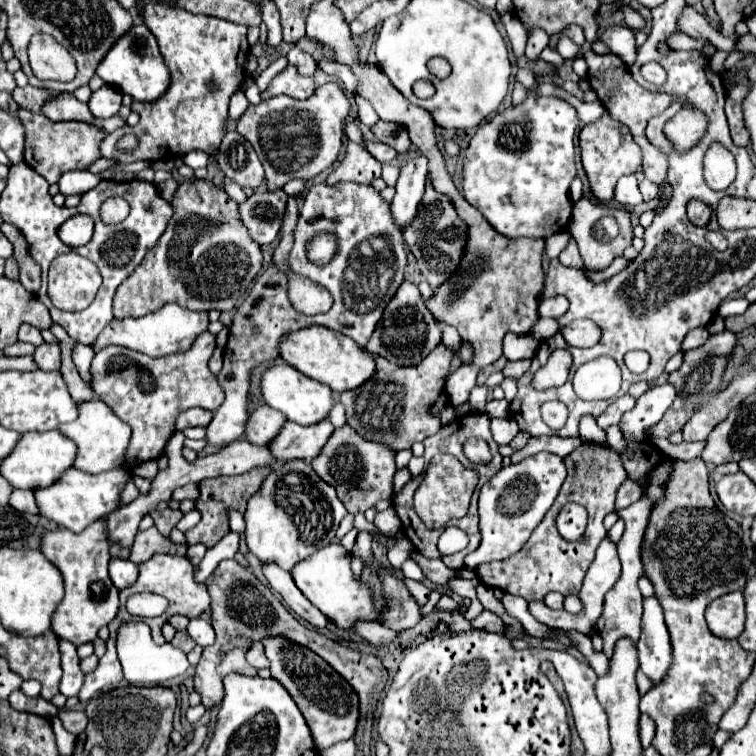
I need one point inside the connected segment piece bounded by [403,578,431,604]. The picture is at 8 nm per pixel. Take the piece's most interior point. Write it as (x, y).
(421, 593)

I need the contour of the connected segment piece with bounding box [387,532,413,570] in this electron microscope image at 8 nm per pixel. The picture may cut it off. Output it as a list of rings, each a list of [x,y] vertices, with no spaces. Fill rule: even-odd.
[[[399,532],[397,536],[399,536],[399,542],[397,542],[397,546],[395,546],[395,548],[391,548],[391,550],[387,552],[387,556],[389,556],[391,566],[393,566],[395,570],[401,570],[401,564],[407,560],[409,550],[413,550],[413,546],[409,544],[409,540],[407,540],[401,532]]]

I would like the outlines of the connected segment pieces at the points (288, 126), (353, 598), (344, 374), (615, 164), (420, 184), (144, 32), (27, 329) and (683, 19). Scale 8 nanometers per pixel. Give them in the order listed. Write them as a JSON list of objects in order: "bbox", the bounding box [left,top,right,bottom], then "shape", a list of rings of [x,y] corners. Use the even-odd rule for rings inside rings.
[{"bbox":[237,84,349,192],"shape":[[[337,84],[321,86],[307,100],[275,96],[259,104],[249,104],[237,120],[237,132],[251,142],[263,168],[269,192],[279,190],[289,180],[309,180],[337,160],[341,150],[343,126],[349,118],[349,100]]]},{"bbox":[291,544,379,630],"shape":[[[329,544],[309,558],[301,560],[293,570],[291,576],[297,584],[297,588],[305,594],[305,598],[317,606],[327,618],[331,618],[337,626],[351,630],[353,624],[363,618],[363,620],[379,620],[379,610],[373,608],[371,592],[365,584],[357,582],[351,572],[351,554],[341,546],[341,544]]]},{"bbox":[279,326,375,392],"shape":[[[305,326],[301,330],[289,332],[279,340],[279,356],[297,368],[301,374],[327,384],[333,392],[353,390],[375,372],[375,362],[371,354],[365,354],[351,338],[333,332],[325,326]]]},{"bbox":[579,114,641,202],"shape":[[[603,114],[597,122],[583,126],[583,130],[579,134],[579,144],[581,144],[583,168],[587,172],[591,190],[601,202],[609,202],[613,198],[615,184],[621,176],[635,174],[637,168],[641,166],[641,150],[635,144],[629,128],[611,120],[611,116],[607,116],[607,114]]]},{"bbox":[391,156,427,228],"shape":[[[419,156],[409,160],[397,180],[397,194],[391,202],[391,212],[399,228],[409,224],[417,212],[419,200],[423,198],[425,192],[425,182],[427,182],[427,158]]]},{"bbox":[97,24,169,102],"shape":[[[143,24],[131,26],[121,38],[115,40],[115,44],[109,48],[109,52],[103,56],[103,60],[97,66],[97,74],[111,86],[119,88],[121,92],[129,94],[135,100],[151,102],[159,98],[169,84],[169,72],[163,62],[163,56],[157,48],[157,40],[151,34],[151,30]]]},{"bbox":[19,324,43,346],"shape":[[[23,324],[23,326],[19,328],[19,340],[21,340],[21,342],[31,342],[31,344],[35,344],[35,346],[41,346],[41,344],[43,344],[41,332],[39,332],[37,328],[29,326],[29,324]]]},{"bbox":[677,6,738,52],"shape":[[[687,6],[679,17],[677,28],[679,31],[696,39],[704,39],[711,42],[718,50],[731,52],[735,48],[738,36],[723,36],[712,28],[705,17],[694,8]]]}]

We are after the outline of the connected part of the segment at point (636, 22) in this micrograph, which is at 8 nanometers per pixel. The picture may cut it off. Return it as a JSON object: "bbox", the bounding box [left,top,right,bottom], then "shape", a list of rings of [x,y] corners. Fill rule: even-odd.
{"bbox":[623,6,647,30],"shape":[[[625,6],[623,12],[625,12],[625,22],[627,22],[629,28],[633,28],[633,30],[641,30],[641,28],[647,24],[647,22],[639,16],[639,12],[633,10],[631,6]]]}

